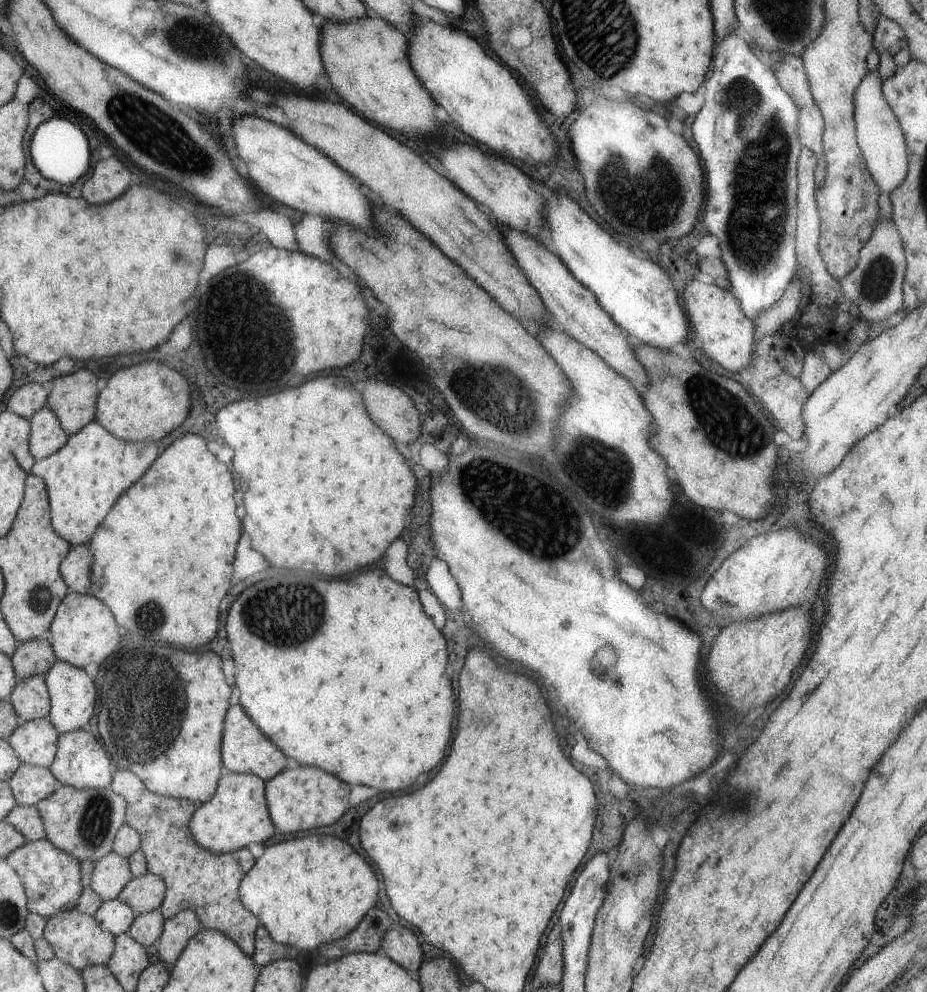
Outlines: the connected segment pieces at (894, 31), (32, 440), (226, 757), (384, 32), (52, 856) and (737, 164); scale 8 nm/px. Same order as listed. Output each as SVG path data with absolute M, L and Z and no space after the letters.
M877 12L875 18L876 25L872 32L872 49L878 55L889 53L893 56L906 45L906 36L895 22L889 20L881 13Z
M47 406L36 410L29 419L28 449L34 459L42 459L59 450L68 439L57 417Z
M231 704L223 719L220 746L222 766L234 773L251 773L266 781L291 764L289 759L257 728L239 704Z
M367 15L364 17L359 17L358 19L353 19L350 21L341 21L333 22L322 20L319 21L319 24L323 26L321 28L321 34L319 37L319 54L321 55L322 65L325 68L325 74L327 74L327 78L329 78L329 82L333 84L333 88L335 88L335 92L355 110L355 112L359 112L359 114L363 114L367 120L373 120L373 122L377 122L377 124L381 124L381 126L389 126L389 128L395 128L395 130L399 130L399 132L403 132L403 134L407 134L407 136L429 136L429 134L433 134L437 128L439 128L439 122L437 122L437 118L433 116L433 108L435 108L435 102L429 98L429 94L423 90L423 86L419 84L419 80L415 78L415 74L413 74L413 69L410 67L408 56L407 56L407 36L405 32L403 32L399 28L395 28L393 25L390 25L387 21L384 21L382 18L375 16L371 18Z
M46 838L35 842L26 841L23 846L13 849L5 858L11 868L19 875L26 896L26 909L48 918L59 911L74 909L82 884L80 863L70 854L55 848Z
M739 30L730 31L714 47L711 74L704 80L704 103L691 123L699 160L705 166L703 231L718 240L720 259L727 271L729 292L751 321L784 295L796 272L796 162L800 145L797 136L798 110L779 86L764 59L755 56Z

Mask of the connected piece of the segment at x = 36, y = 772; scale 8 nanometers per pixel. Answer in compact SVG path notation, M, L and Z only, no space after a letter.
M21 762L6 783L21 806L36 805L62 785L49 769Z

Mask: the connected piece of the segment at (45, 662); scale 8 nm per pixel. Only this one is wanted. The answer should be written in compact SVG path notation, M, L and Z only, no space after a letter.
M31 639L17 643L10 659L17 682L35 675L44 676L57 662L47 639Z

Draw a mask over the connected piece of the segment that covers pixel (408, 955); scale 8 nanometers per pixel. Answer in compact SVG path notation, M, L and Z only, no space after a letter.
M391 925L380 942L380 953L404 968L410 975L416 975L423 962L423 953L417 936L404 926Z

